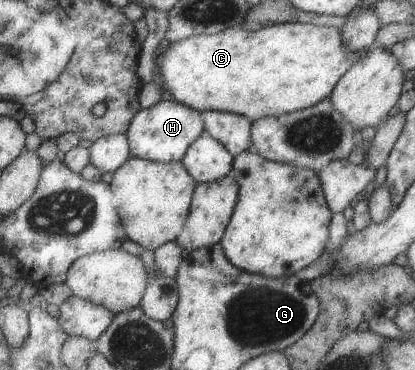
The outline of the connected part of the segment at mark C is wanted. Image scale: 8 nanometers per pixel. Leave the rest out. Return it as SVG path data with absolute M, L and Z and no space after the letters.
M277 23L258 29L257 31L248 31L241 28L240 25L216 32L215 34L200 34L190 36L189 38L182 38L179 42L164 43L157 53L158 66L160 67L160 74L162 75L163 89L167 90L173 101L178 102L187 108L195 109L198 112L220 111L222 113L233 113L239 116L248 118L251 122L259 120L263 117L274 117L282 114L302 110L304 108L314 106L318 102L330 97L332 88L340 79L340 76L360 58L360 51L350 52L344 44L342 44L342 36L340 30L334 26L314 26L309 23Z

